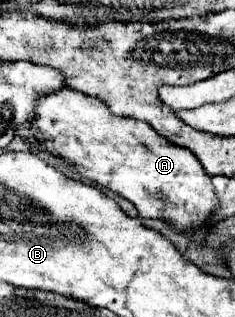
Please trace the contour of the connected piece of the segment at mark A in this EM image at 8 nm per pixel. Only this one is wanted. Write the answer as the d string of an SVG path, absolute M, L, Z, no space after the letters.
M60 87L52 93L38 97L36 107L34 107L34 119L30 121L28 127L30 127L32 135L40 143L44 143L48 153L70 161L72 165L76 165L76 169L80 171L82 177L86 177L86 179L94 181L96 185L106 187L106 189L114 191L116 195L134 203L140 217L162 219L162 221L170 223L172 227L176 227L178 231L186 233L190 237L190 241L196 243L198 247L204 245L206 237L212 231L212 225L208 225L208 221L218 205L218 197L214 193L210 175L204 171L200 161L188 149L182 149L178 145L170 143L168 139L158 135L146 121L112 115L108 111L108 107L104 107L104 103L100 103L98 99L94 99L90 95L82 95L80 91L74 91L68 87Z

